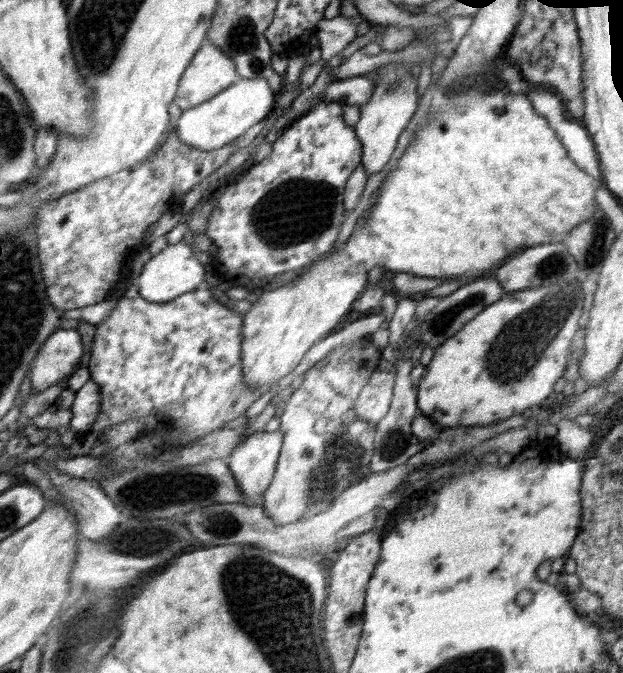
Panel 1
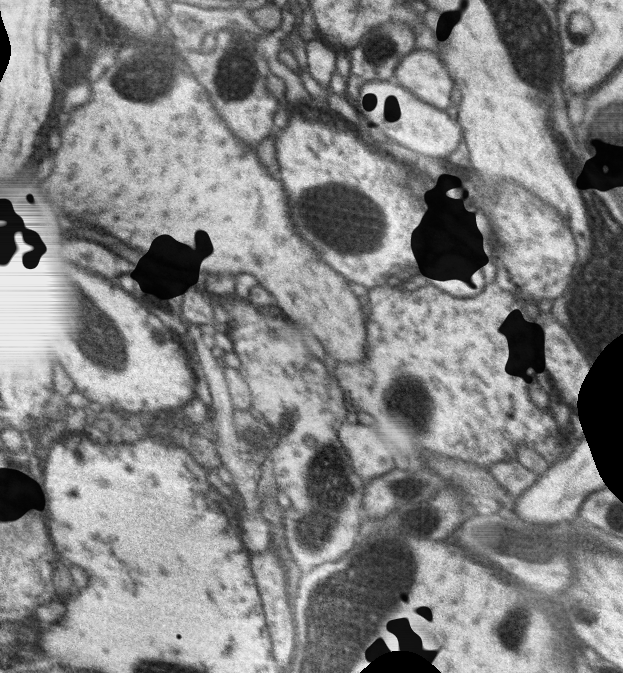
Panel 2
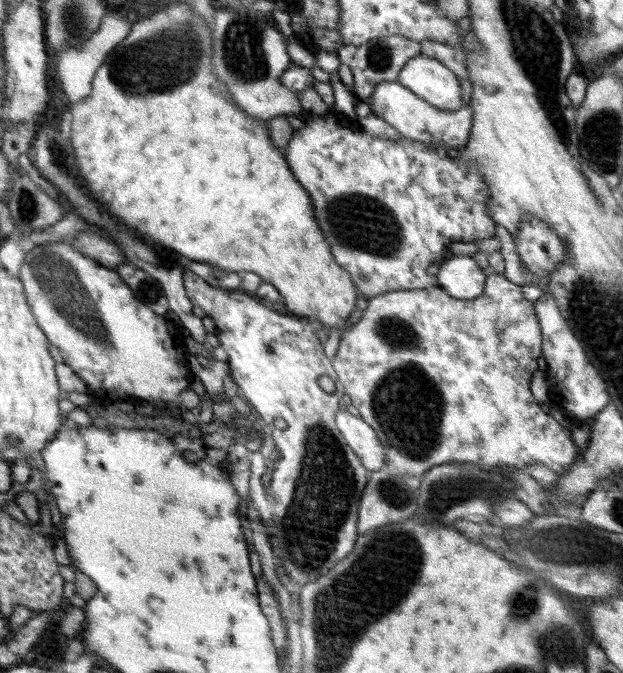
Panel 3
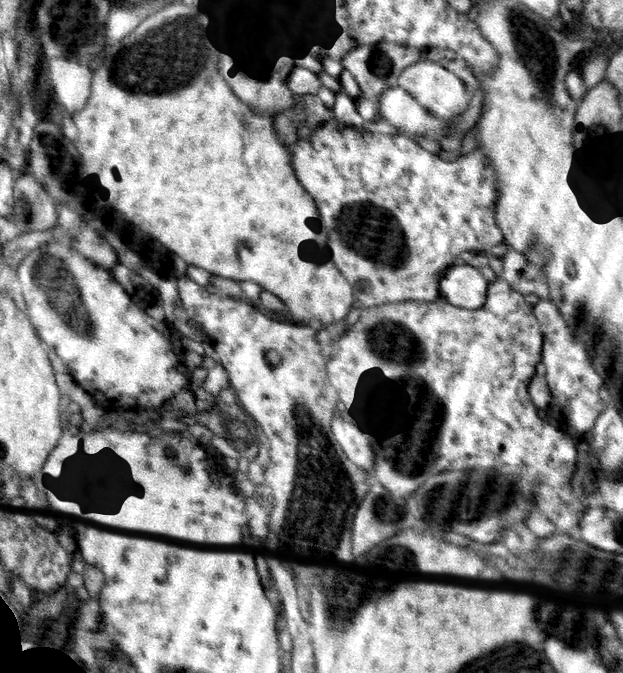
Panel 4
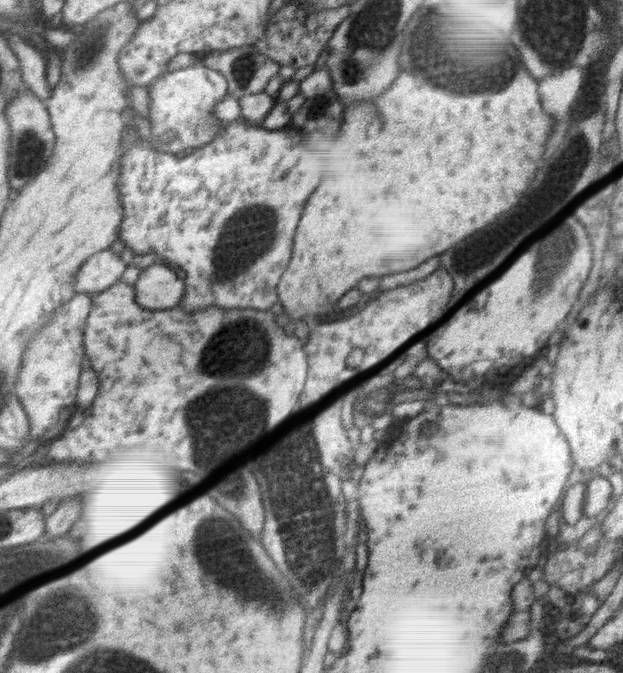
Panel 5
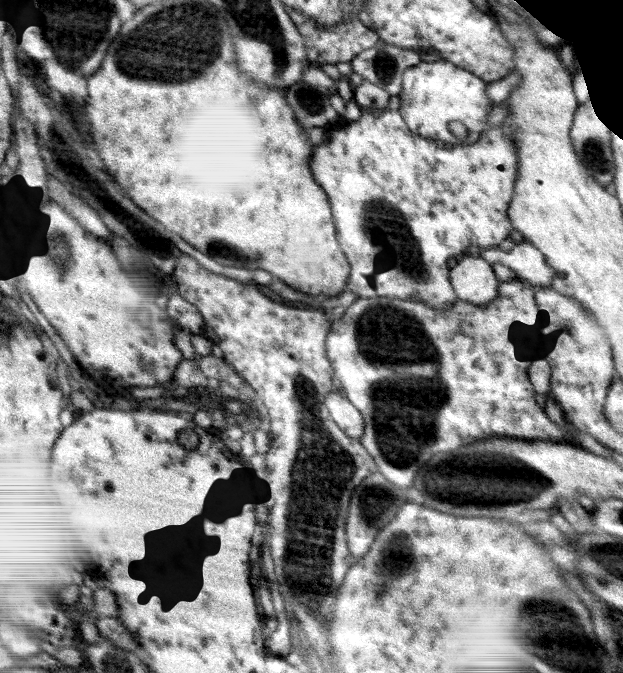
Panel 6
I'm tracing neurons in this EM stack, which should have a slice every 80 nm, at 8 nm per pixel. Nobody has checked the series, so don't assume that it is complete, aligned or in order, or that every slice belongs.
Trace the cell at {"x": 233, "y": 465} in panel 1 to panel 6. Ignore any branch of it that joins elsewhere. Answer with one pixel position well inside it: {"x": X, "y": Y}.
{"x": 346, "y": 416}

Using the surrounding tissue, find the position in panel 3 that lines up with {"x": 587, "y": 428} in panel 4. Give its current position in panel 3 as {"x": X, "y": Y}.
{"x": 589, "y": 419}

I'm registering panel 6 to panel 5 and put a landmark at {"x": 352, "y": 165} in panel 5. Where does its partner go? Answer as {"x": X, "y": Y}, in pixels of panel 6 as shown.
{"x": 273, "y": 160}

